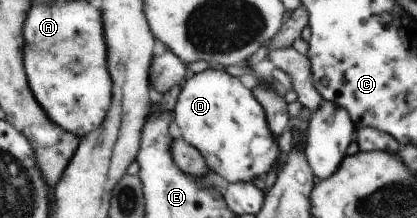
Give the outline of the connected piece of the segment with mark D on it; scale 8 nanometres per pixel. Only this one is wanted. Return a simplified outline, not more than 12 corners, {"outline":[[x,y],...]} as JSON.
{"outline":[[207,68],[180,85],[173,121],[208,169],[251,182],[277,161],[263,107]]}

